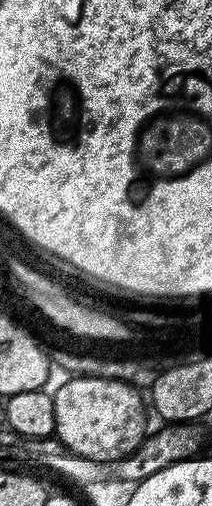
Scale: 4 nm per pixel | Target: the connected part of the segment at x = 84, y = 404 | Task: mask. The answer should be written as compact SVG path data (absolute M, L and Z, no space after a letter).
M76 375L71 379L73 381L66 382L60 390L55 390L52 398L56 416L55 436L59 438L61 444L72 453L100 462L120 460L129 456L146 436L146 429L144 429L145 398L143 401L140 398L143 396L124 381L91 375Z

